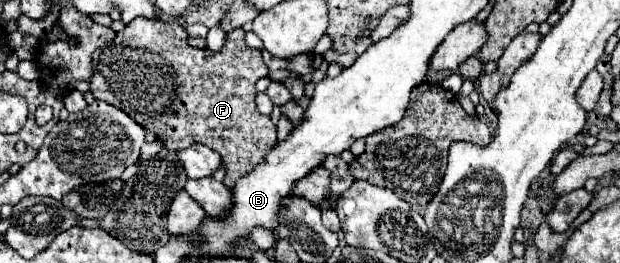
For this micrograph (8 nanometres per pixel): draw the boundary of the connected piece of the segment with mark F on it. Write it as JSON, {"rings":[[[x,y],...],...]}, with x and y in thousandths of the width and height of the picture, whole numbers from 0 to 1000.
{"rings":[[[219,68],[203,91],[197,122],[187,122],[187,144],[174,160],[174,175],[155,190],[148,251],[152,281],[145,297],[145,350],[155,380],[168,380],[203,426],[216,464],[232,479],[232,494],[248,502],[252,532],[271,570],[294,570],[316,540],[348,570],[365,631],[361,707],[368,715],[377,707],[381,677],[400,662],[413,616],[423,616],[426,586],[439,570],[445,540],[445,479],[435,441],[423,441],[410,395],[410,319],[432,289],[432,259],[423,236],[419,190],[410,190],[394,160],[390,106],[368,129],[355,198],[339,198],[335,183],[310,183],[303,167],[300,106],[290,84]]]}

